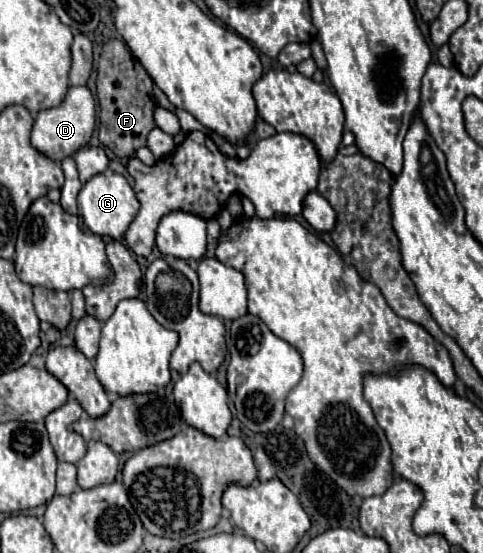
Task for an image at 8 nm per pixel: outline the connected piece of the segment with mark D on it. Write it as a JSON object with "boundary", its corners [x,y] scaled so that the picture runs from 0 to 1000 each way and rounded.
{"boundary":[[[143,157],[139,175],[122,193],[77,204],[64,237],[64,262],[101,288],[110,288],[114,295],[126,295],[126,288],[147,284],[155,273],[164,273],[188,255],[193,233],[197,233],[197,179],[188,165],[180,157]]]}

